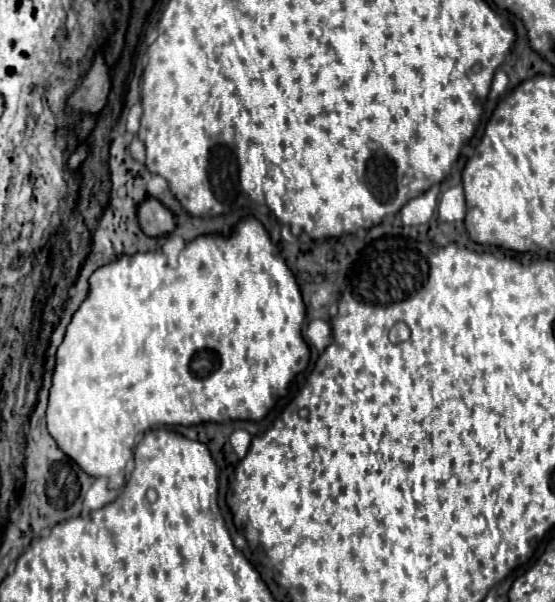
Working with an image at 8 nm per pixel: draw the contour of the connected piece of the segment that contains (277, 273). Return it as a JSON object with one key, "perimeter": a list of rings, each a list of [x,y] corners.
{"perimeter":[[[245,218],[237,224],[235,234],[227,240],[221,236],[199,236],[189,242],[185,250],[179,254],[177,266],[169,266],[167,256],[163,252],[145,252],[133,256],[121,256],[117,262],[107,264],[93,272],[89,278],[89,294],[85,302],[75,312],[71,324],[67,326],[67,334],[57,350],[57,368],[53,374],[53,386],[49,394],[47,408],[47,426],[49,434],[55,438],[57,446],[75,460],[89,476],[107,478],[111,490],[121,490],[125,486],[125,468],[127,462],[133,460],[133,450],[137,438],[155,426],[195,426],[205,422],[227,422],[227,420],[263,420],[271,408],[287,396],[291,382],[297,374],[301,374],[309,364],[309,348],[303,340],[301,328],[305,320],[305,304],[301,298],[301,290],[295,282],[295,276],[287,268],[281,258],[277,246],[269,240],[263,224],[257,218]]]}

